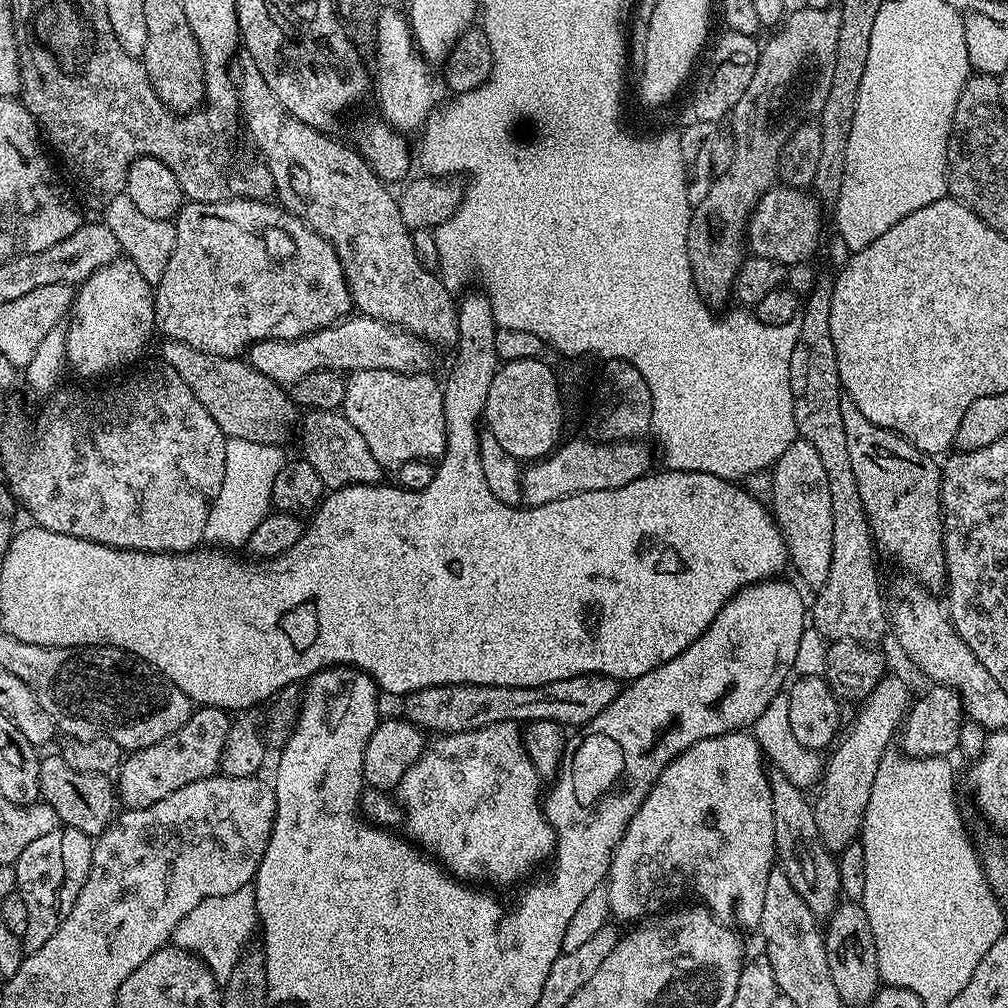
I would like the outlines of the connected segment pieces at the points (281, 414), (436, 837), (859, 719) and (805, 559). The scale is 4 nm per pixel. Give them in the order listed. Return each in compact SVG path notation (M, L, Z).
M168 340L165 345L162 359L174 366L174 370L178 370L182 382L186 382L190 390L194 390L194 398L198 398L198 402L206 406L206 414L210 414L210 418L218 422L225 437L283 445L284 439L291 432L293 435L298 408L291 395L281 385L266 378L266 374L254 370L247 359L211 356L177 340Z
M511 720L510 722L494 722L490 726L482 726L478 730L440 734L433 740L436 741L434 741L433 744L431 741L431 743L425 747L424 753L412 763L410 770L406 770L406 774L402 774L399 786L394 789L396 799L400 801L400 805L404 808L403 827L405 829L408 828L409 833L407 832L407 835L411 837L425 853L435 857L435 859L458 880L465 882L489 880L492 884L512 884L519 876L526 875L531 868L538 867L547 856L549 859L549 857L555 853L556 832L552 828L552 823L544 816L542 807L542 788L540 792L542 777L537 774L534 762L530 762L530 758L526 754L524 733L521 725L517 724L515 720Z
M885 675L868 693L862 707L864 709L857 714L852 729L843 733L844 741L842 736L839 743L831 749L832 757L827 757L822 779L818 784L820 793L814 796L814 822L818 822L818 834L833 854L839 854L846 850L846 846L857 843L861 835L866 806L870 806L874 774L878 774L878 766L886 755L888 743L895 732L897 735L910 707L908 688L898 677Z
M798 438L776 459L775 465L770 472L770 497L771 496L772 504L770 500L770 511L772 515L776 517L776 523L780 525L783 531L784 542L788 545L791 567L796 567L797 574L812 587L812 590L823 588L826 578L828 577L828 571L830 570L830 552L832 550L832 535L834 534L834 513L830 510L830 486L826 482L826 469L822 467L822 462L818 459L818 450L814 450L814 446L810 446L810 442Z

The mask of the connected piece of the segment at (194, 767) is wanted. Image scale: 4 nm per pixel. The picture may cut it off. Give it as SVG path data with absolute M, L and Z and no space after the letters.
M200 706L172 736L156 744L156 752L148 752L145 748L129 751L121 759L114 776L114 791L119 803L128 810L154 806L154 802L162 802L166 794L174 794L174 790L182 790L182 786L190 786L190 782L217 775L222 746L226 746L226 734L230 734L232 721L233 717L223 708Z

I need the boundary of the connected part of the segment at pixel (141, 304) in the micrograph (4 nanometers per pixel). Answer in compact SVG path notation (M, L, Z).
M117 258L94 270L94 274L79 285L74 296L76 317L66 324L67 367L80 376L104 376L138 359L148 339L154 336L153 295L153 285L142 278L132 260Z

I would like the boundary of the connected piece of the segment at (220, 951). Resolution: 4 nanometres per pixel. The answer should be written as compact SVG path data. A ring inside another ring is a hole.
M247 884L234 890L234 894L222 894L218 898L206 898L205 900L197 899L194 910L190 910L190 914L186 914L186 918L182 918L178 926L174 926L171 943L177 948L184 948L194 953L195 956L199 956L200 961L212 971L217 981L223 982L230 978L230 974L234 974L234 966L238 966L240 957L246 948L244 943L251 938L252 931L255 933L257 928L256 889L252 884Z

